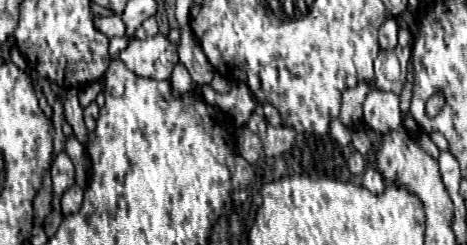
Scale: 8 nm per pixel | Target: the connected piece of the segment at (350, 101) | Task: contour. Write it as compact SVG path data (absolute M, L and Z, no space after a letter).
M361 82L355 88L349 88L345 92L341 92L341 114L339 120L353 128L357 126L357 122L361 124L361 104L365 100L365 96L369 94L369 84Z

